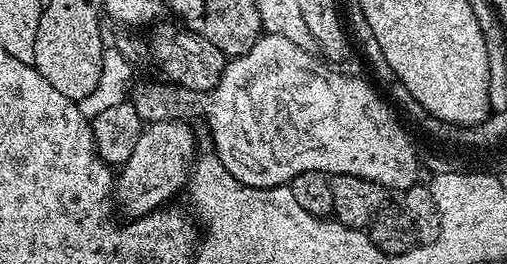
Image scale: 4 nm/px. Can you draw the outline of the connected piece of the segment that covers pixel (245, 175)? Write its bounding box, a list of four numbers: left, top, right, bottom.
[207,34,419,194]

